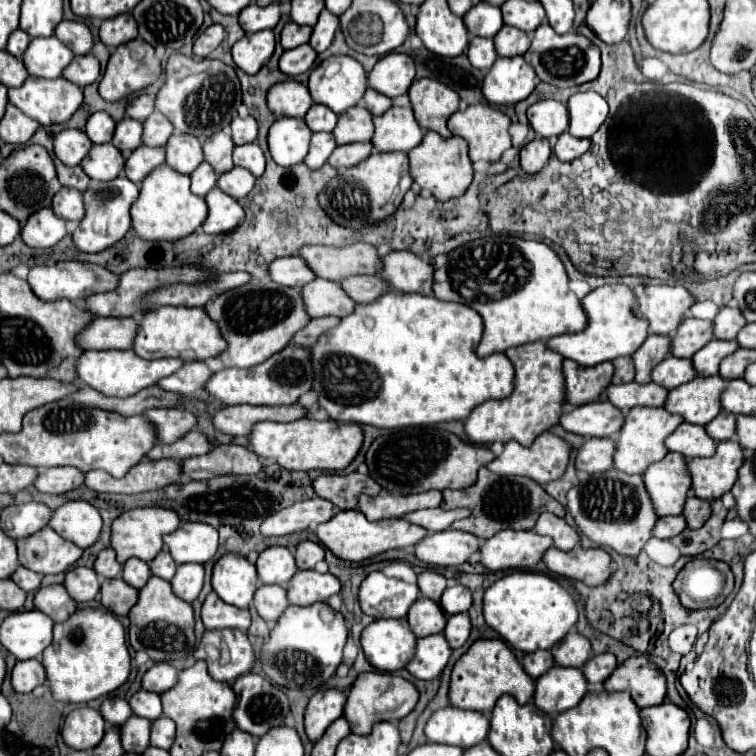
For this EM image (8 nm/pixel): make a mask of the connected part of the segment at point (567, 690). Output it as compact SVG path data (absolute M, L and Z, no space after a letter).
M553 665L541 679L535 681L535 705L547 715L563 713L575 707L587 693L587 681L581 669Z

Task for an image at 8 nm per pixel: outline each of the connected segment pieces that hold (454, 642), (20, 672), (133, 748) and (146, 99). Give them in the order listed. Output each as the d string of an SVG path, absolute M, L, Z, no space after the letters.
M461 613L461 615L447 617L447 627L445 627L443 635L445 635L447 643L453 649L457 649L457 647L461 647L467 641L469 631L471 631L471 621L469 621L467 613Z
M37 659L15 663L11 683L17 693L31 693L37 685L43 685L43 681L45 681L45 669Z
M131 715L121 727L121 743L127 753L137 753L141 755L149 747L149 731L151 731L151 721Z
M137 95L127 107L125 107L125 115L137 121L145 121L149 115L153 113L153 97L151 95Z

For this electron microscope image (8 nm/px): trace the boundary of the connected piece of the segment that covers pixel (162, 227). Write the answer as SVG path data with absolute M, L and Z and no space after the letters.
M165 163L145 177L139 199L131 207L133 229L145 241L177 241L193 233L199 225L203 225L205 219L207 203L189 191L189 175L177 173Z

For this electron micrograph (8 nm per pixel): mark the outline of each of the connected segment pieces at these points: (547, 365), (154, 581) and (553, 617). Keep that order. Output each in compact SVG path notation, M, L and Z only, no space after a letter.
M545 341L527 343L505 351L505 355L515 365L515 389L507 399L485 401L479 405L465 421L465 431L473 443L491 445L495 441L507 443L517 441L529 447L539 433L549 431L559 423L565 405L565 377L563 377L563 357L549 351Z
M151 577L147 585L139 591L139 601L129 613L129 643L135 651L145 651L153 661L173 661L183 659L195 649L193 635L193 607L191 603L175 597L171 583L159 577Z
M515 571L495 581L483 595L483 617L513 649L531 653L551 649L577 623L573 597L551 577L531 571Z

